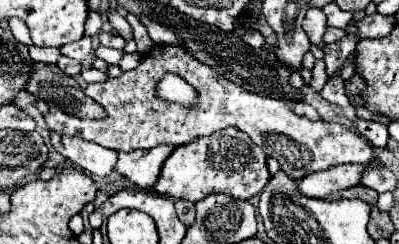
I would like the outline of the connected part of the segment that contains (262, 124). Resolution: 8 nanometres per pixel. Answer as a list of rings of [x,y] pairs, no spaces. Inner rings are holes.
[[[157,44],[143,54],[137,68],[101,84],[87,84],[85,94],[105,108],[107,116],[103,120],[81,120],[51,106],[49,112],[43,114],[47,128],[69,136],[79,134],[85,140],[91,140],[109,150],[131,152],[137,148],[149,150],[159,144],[171,144],[177,148],[191,142],[193,138],[209,136],[217,130],[235,126],[255,144],[259,144],[267,156],[275,158],[281,164],[281,170],[287,172],[293,180],[301,180],[311,172],[337,164],[369,164],[375,160],[373,146],[355,130],[325,120],[307,120],[295,114],[283,100],[247,92],[245,88],[219,76],[213,68],[207,68],[195,60],[191,52],[181,46]],[[167,72],[183,76],[183,80],[187,80],[187,84],[199,92],[199,100],[191,104],[191,108],[183,108],[183,104],[159,100],[159,96],[155,96],[157,80],[161,80],[161,76]]]

